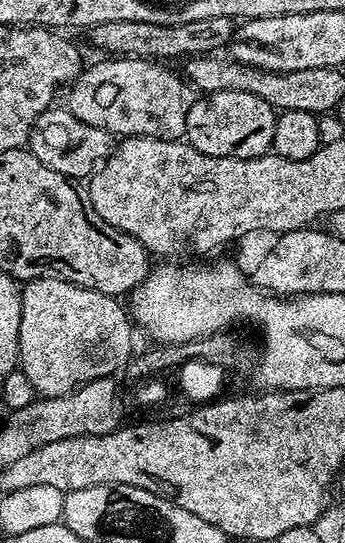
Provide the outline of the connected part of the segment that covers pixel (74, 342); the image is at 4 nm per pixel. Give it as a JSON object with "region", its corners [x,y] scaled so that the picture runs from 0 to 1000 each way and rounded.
{"region":[[[104,510],[99,517],[70,519],[61,532],[61,586],[55,587],[55,639],[49,641],[49,656],[55,659],[55,676],[78,691],[78,698],[90,698],[90,713],[101,713],[101,720],[122,733],[180,731],[186,724],[200,724],[209,716],[226,716],[232,709],[246,709],[258,702],[281,702],[290,694],[328,694],[336,680],[359,681],[374,670],[377,657],[388,656],[386,643],[386,606],[388,593],[380,589],[377,578],[351,564],[354,556],[333,547],[313,547],[272,532],[243,532],[203,517],[186,517],[168,510]]]}

